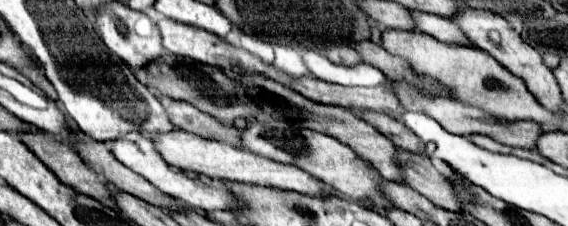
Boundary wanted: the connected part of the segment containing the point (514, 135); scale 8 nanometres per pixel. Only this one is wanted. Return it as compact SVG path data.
M394 84L398 88L398 98L402 100L402 104L406 104L408 110L422 110L426 114L430 114L444 130L452 132L452 134L460 134L460 136L468 136L468 134L484 134L494 138L500 144L508 144L514 148L526 148L532 150L536 148L536 140L538 136L544 134L544 128L532 120L504 120L498 116L490 116L488 112L482 112L480 108L462 104L458 100L452 98L434 98L434 96L422 96L420 92L414 92L414 88L410 88L408 84Z

